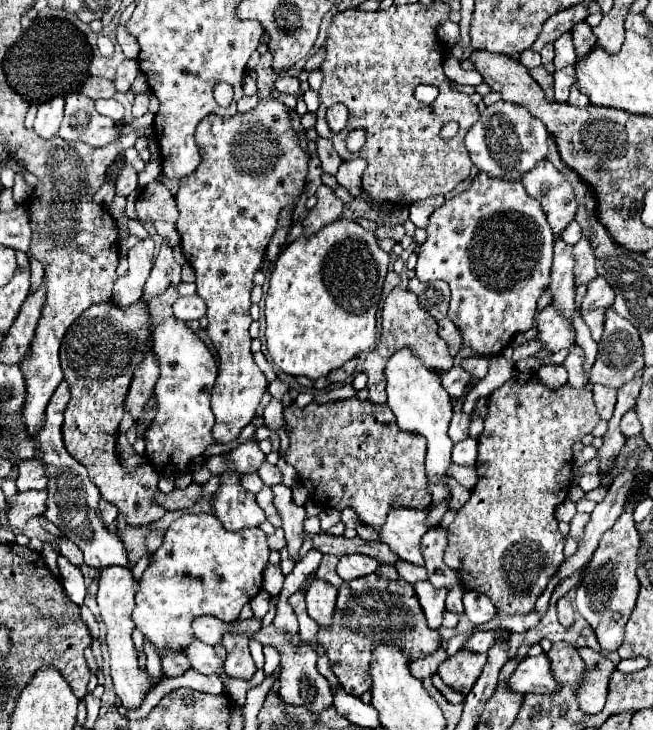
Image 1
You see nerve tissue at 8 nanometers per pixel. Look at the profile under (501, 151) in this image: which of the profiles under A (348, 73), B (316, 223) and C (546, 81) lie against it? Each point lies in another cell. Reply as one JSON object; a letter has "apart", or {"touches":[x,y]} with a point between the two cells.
{"A":{"touches":[464,139]},"B":"apart","C":"apart"}

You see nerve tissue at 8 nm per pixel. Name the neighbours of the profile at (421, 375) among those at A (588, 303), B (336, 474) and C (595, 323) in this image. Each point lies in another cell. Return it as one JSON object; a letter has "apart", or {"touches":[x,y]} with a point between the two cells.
{"A":"apart","B":{"touches":[413,432]},"C":"apart"}

